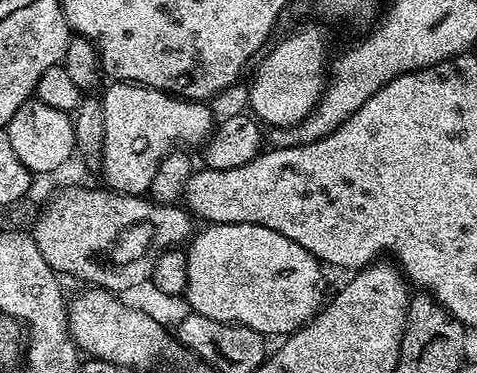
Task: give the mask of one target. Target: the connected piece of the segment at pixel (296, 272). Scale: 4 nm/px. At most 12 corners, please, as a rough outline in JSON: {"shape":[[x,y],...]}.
{"shape":[[257,224],[186,248],[191,311],[287,337],[321,311],[322,265]]}

